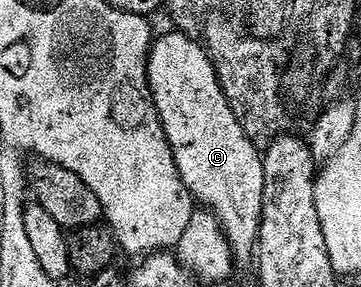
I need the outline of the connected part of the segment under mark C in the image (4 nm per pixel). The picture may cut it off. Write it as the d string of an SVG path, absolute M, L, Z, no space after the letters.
M171 30L168 36L163 36L154 41L151 46L151 56L147 59L147 87L151 101L155 103L155 112L159 116L159 121L163 127L163 136L167 139L167 144L171 148L171 153L175 159L175 165L179 171L181 182L191 192L191 199L196 205L202 206L206 211L219 220L219 225L223 227L223 234L226 236L231 254L236 265L247 264L256 259L257 245L259 243L259 227L263 221L263 195L265 194L265 170L263 169L263 156L255 147L256 141L248 136L246 130L241 126L241 122L237 118L237 114L229 106L226 94L219 85L218 75L215 73L214 62L208 56L207 50L198 39L192 38L188 33L180 30Z

